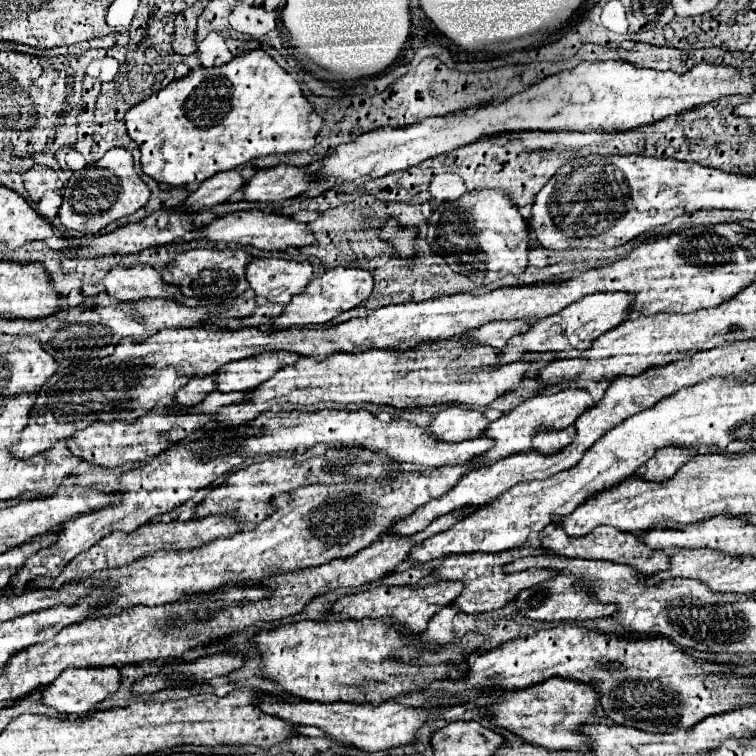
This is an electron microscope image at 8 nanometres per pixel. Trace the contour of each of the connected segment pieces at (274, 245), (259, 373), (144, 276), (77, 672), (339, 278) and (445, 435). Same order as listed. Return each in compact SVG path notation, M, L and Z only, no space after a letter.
M238 211L238 213L228 213L224 217L218 217L210 225L204 225L202 231L196 231L196 235L204 235L212 243L238 243L238 245L252 245L256 249L264 251L286 251L290 247L300 249L306 245L314 245L316 239L308 225L294 221L292 217L286 215L276 215L276 213L262 213L262 211Z
M274 351L274 353L260 353L250 359L240 359L236 363L224 365L216 373L216 391L230 393L230 391L250 391L258 387L258 383L264 383L284 365L294 363L294 359L300 359L296 353L288 351Z
M114 265L104 277L104 291L118 301L180 295L178 287L162 285L160 273L150 265L136 265L136 267Z
M114 667L66 669L66 671L62 671L62 675L54 683L50 683L46 687L40 687L40 695L42 695L42 703L46 707L52 707L52 709L56 709L58 713L64 713L64 715L82 717L94 705L98 705L102 699L106 699L108 695L116 693L118 687L120 687L120 673Z
M336 267L328 269L322 275L316 275L308 285L306 291L294 295L294 299L282 309L282 313L272 321L274 329L290 329L290 327L304 327L304 325L324 325L332 321L336 315L358 307L364 303L372 293L374 281L370 271L354 269L354 267Z
M448 407L440 411L430 425L432 435L436 439L450 443L482 437L488 427L490 421L484 417L484 413L474 409L460 409L460 407Z

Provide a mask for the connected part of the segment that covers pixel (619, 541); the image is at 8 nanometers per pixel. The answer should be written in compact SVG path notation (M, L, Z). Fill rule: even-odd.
M606 525L596 527L592 533L588 533L584 537L570 537L564 531L560 531L560 535L556 535L556 537L544 537L542 549L552 551L556 555L564 555L564 557L626 563L626 565L636 567L638 571L642 571L646 575L656 575L660 571L670 569L670 553L666 553L662 549L650 549L634 533L628 533L628 531L622 531L622 529L616 529L616 527L606 527Z

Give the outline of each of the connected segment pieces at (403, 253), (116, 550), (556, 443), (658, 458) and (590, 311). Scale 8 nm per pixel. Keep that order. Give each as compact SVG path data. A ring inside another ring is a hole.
M390 219L388 225L382 227L382 237L390 239L390 243L394 243L394 249L398 251L400 257L410 259L414 255L414 239L416 239L416 231L414 229L398 227L396 221Z
M214 515L214 517L190 519L190 521L186 522L178 520L170 523L152 521L146 527L140 527L138 531L132 531L132 533L112 533L112 535L108 535L106 539L98 541L94 547L90 547L88 551L84 551L80 557L76 557L74 561L70 561L70 565L62 571L60 577L50 579L50 581L48 579L36 579L34 585L36 587L54 587L54 589L58 589L64 583L70 583L72 579L78 579L78 577L86 579L90 573L94 573L98 569L110 569L110 567L120 567L120 565L132 563L134 559L140 559L142 555L148 555L150 551L156 551L156 549L190 549L190 547L198 547L202 543L210 543L210 541L214 541L218 537L234 535L240 529L242 529L242 525L238 521L234 521L232 517L228 517L228 515Z
M566 427L562 431L552 429L552 431L540 431L534 437L532 449L540 451L540 453L552 453L552 451L560 451L560 447L566 447L576 435L574 427Z
M684 447L659 449L646 463L646 470L642 476L650 481L664 481L664 477L673 477L674 473L694 455L696 455L694 449L684 449Z
M602 293L602 295L586 295L586 299L580 299L578 303L572 303L566 307L566 311L560 311L558 315L552 315L550 319L542 319L538 323L532 323L530 329L522 335L516 335L506 343L506 347L500 349L500 359L496 365L506 365L520 361L524 353L542 353L542 351L570 351L570 349L590 349L594 339L604 335L606 331L618 327L622 321L630 317L630 311L626 307L630 305L628 295L622 293Z

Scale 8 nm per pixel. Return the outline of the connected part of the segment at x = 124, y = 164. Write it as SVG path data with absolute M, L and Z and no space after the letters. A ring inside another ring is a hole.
M112 147L106 155L90 167L74 171L62 191L62 205L58 219L64 227L76 229L82 235L96 235L116 219L132 215L150 199L148 185L136 175L130 151Z

